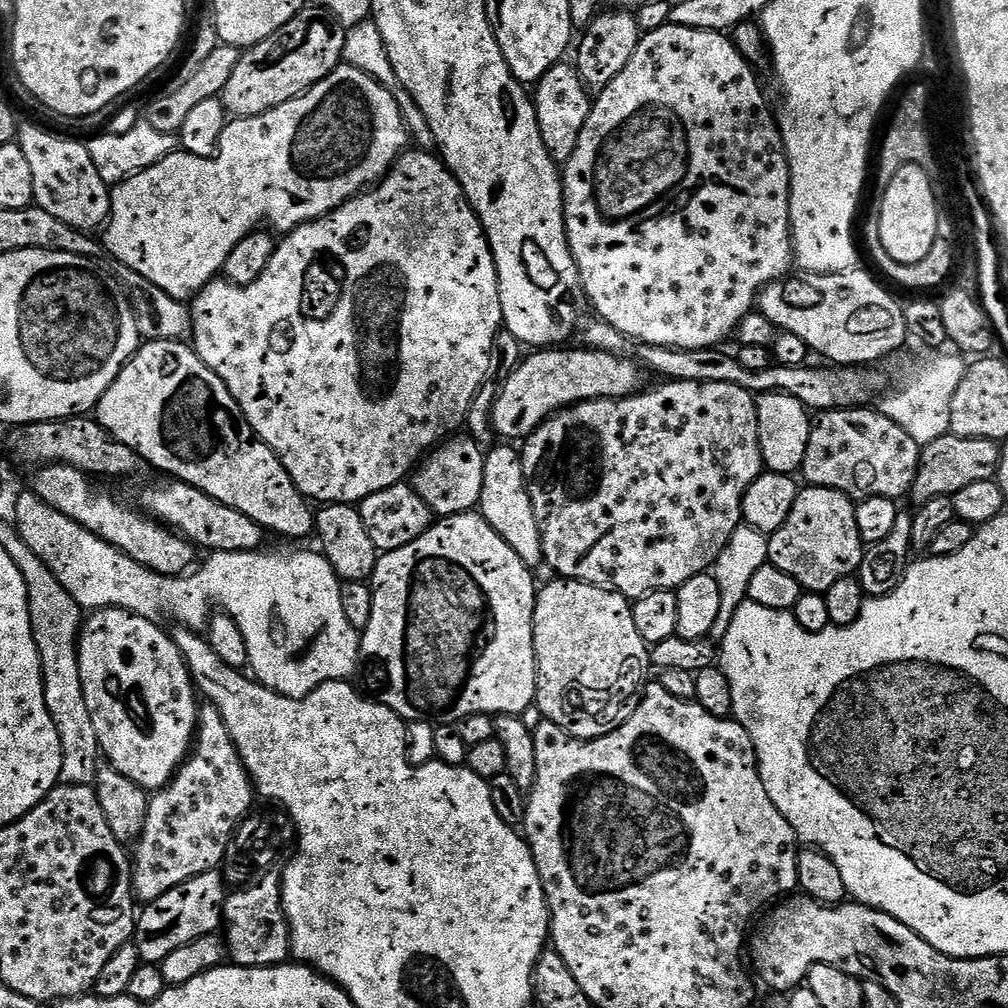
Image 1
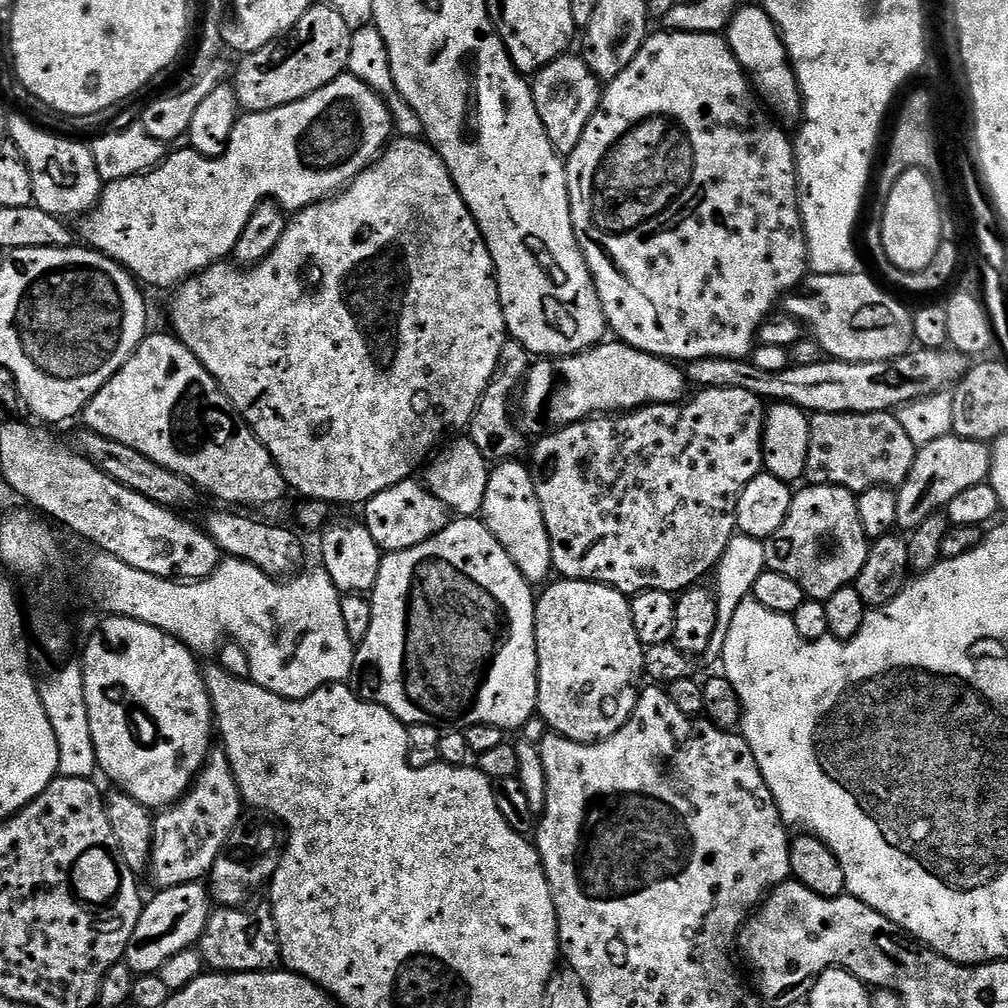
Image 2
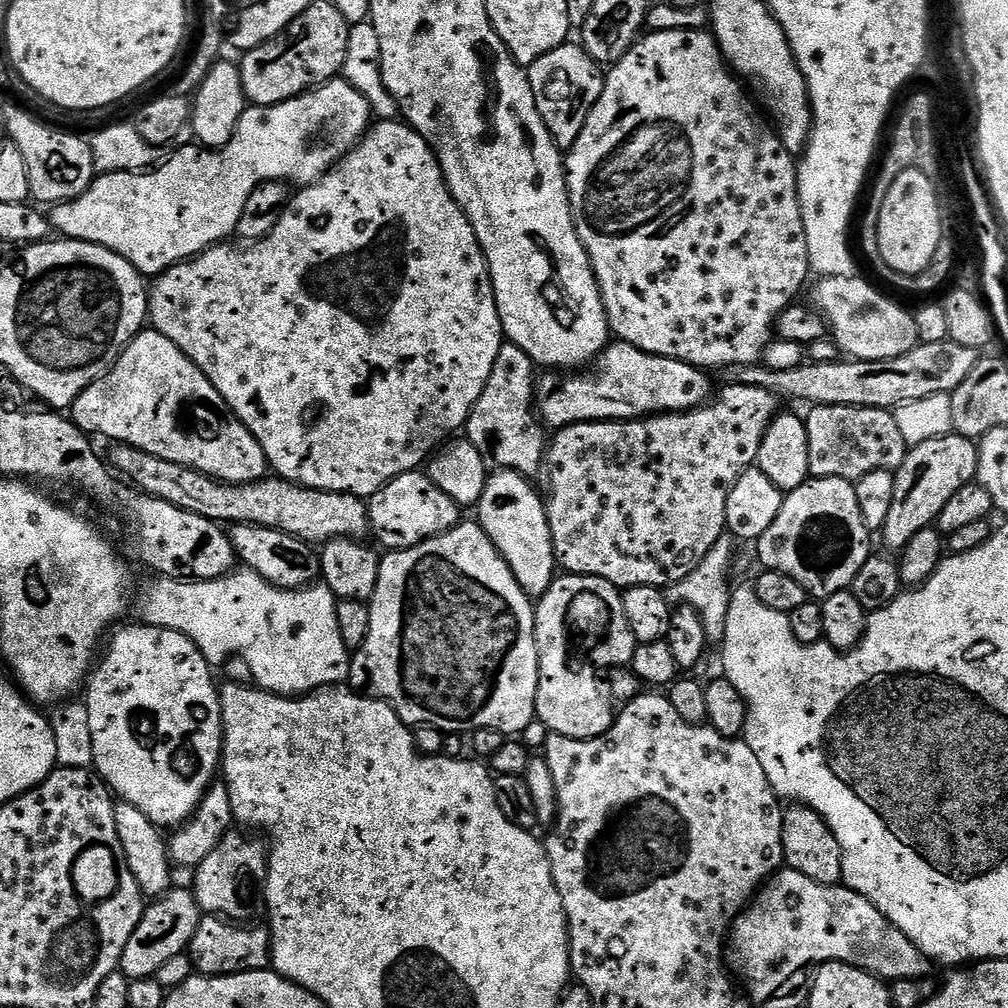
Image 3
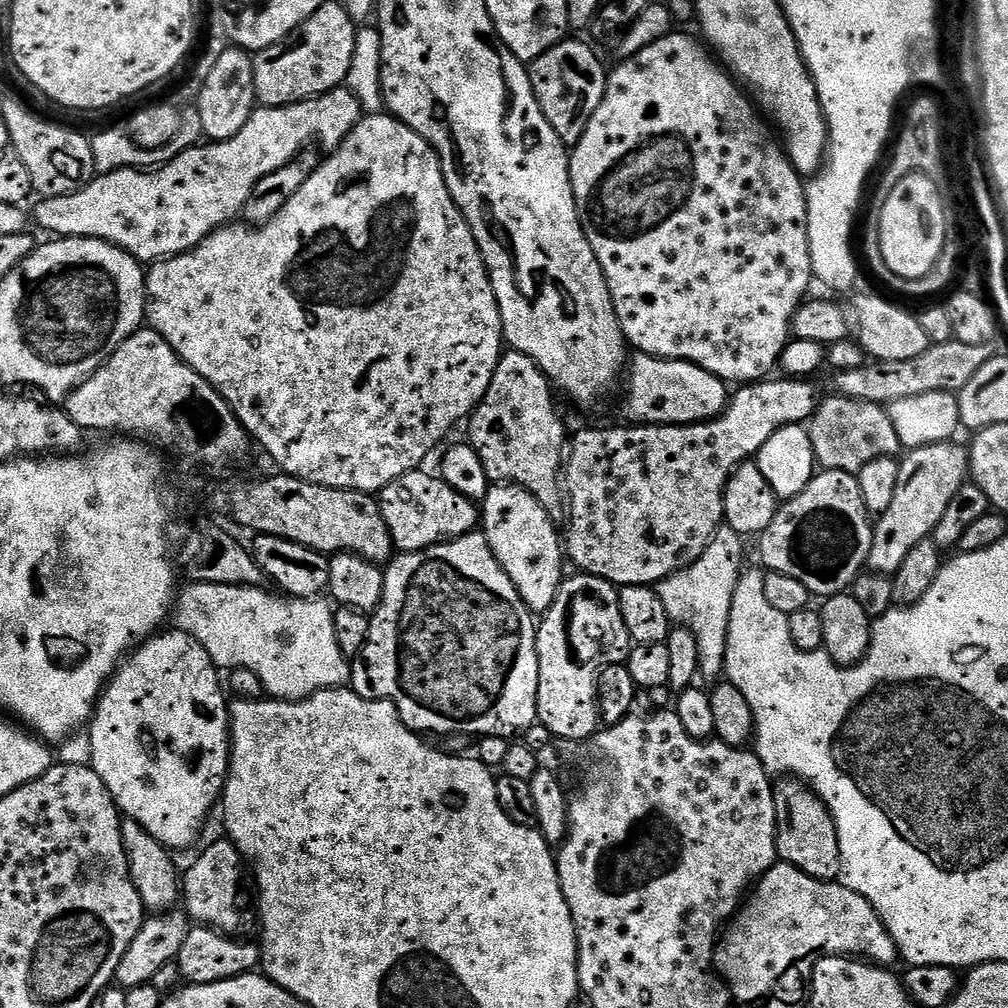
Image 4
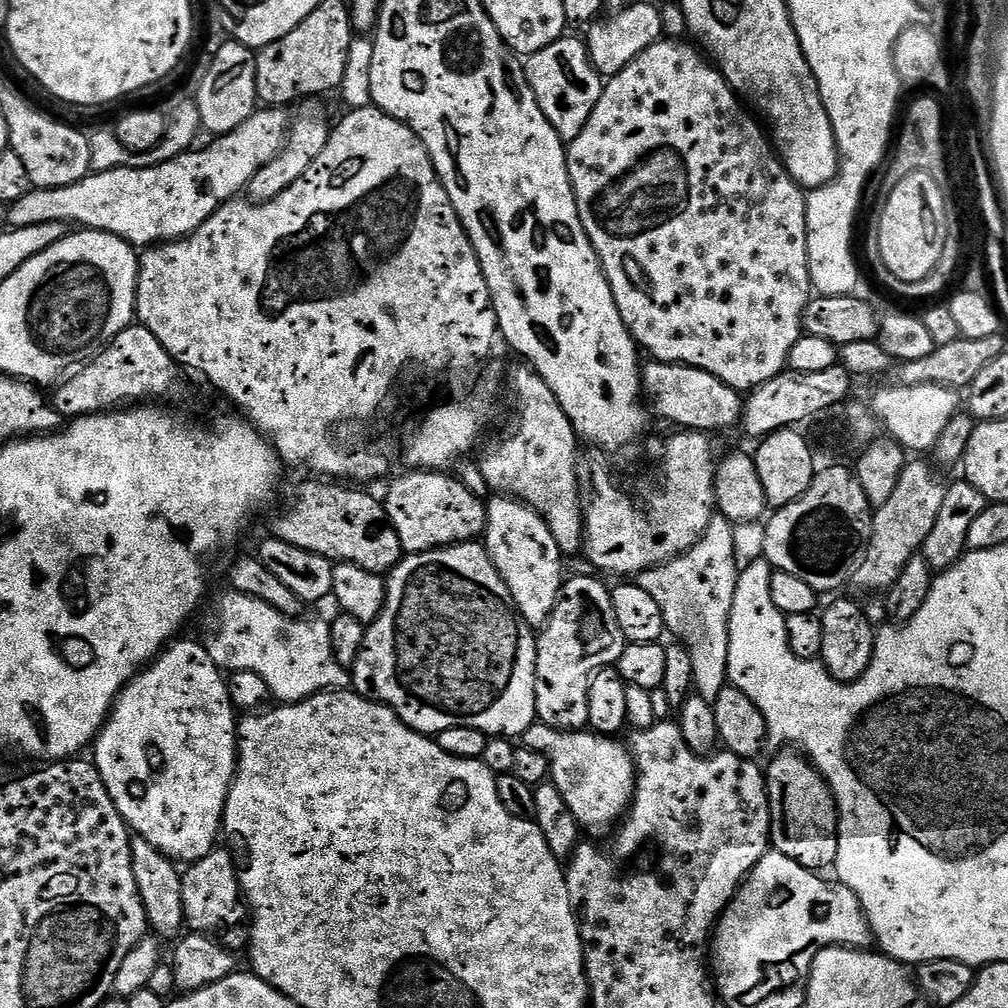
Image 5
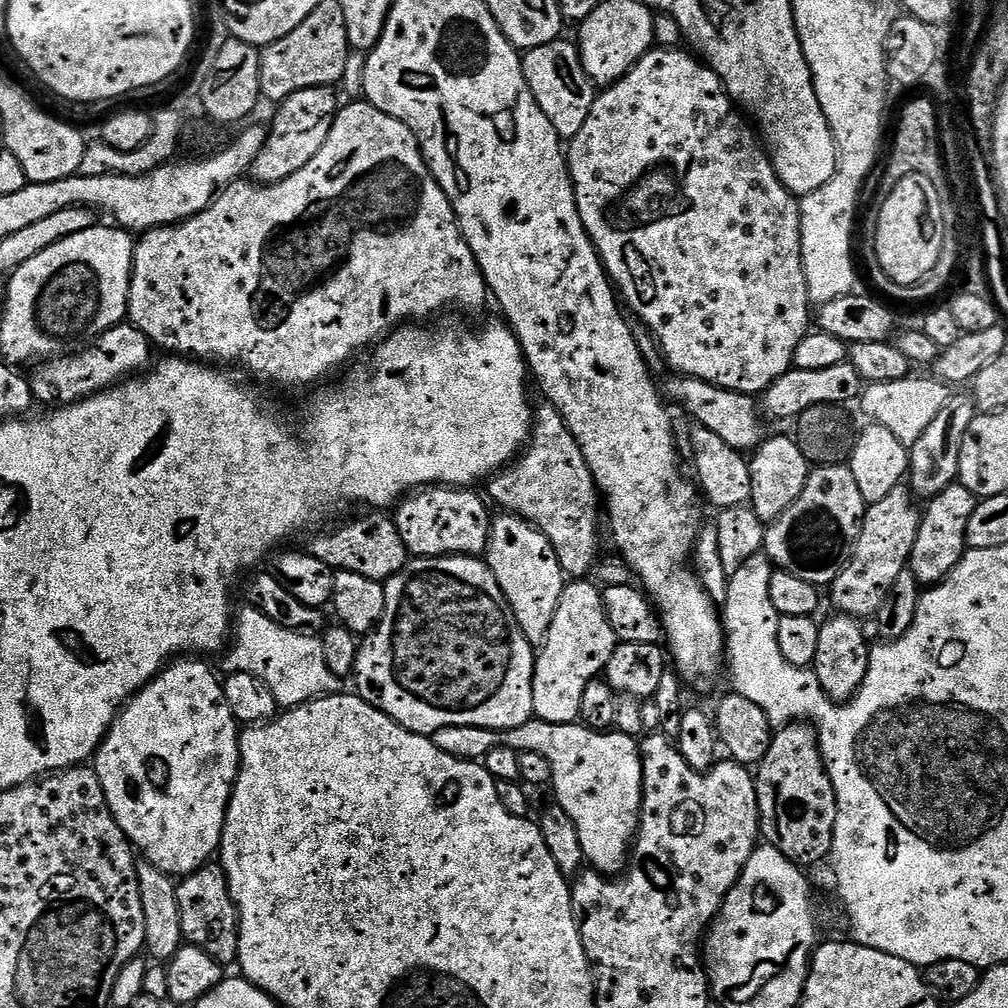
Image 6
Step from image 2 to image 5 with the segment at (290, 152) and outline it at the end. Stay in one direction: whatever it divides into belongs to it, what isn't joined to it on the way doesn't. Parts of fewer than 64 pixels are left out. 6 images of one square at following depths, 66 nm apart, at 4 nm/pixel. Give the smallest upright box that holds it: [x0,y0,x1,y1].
[7,106,290,250]

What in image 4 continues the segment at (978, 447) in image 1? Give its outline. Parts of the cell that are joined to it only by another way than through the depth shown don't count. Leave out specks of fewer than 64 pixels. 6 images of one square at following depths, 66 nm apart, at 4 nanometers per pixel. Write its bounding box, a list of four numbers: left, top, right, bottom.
[867,442,969,574]

